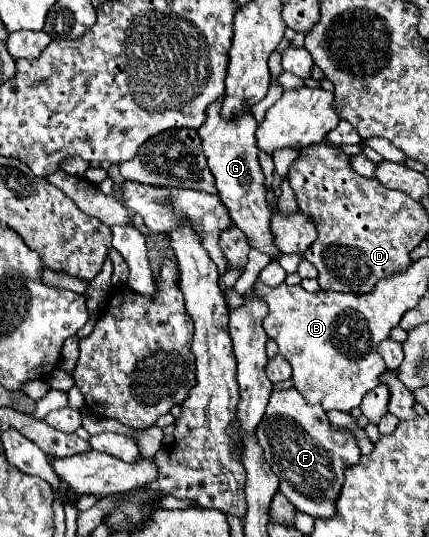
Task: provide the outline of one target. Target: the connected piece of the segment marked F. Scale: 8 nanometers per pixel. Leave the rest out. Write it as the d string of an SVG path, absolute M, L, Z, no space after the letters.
M282 389L272 391L270 403L266 407L266 413L262 417L262 425L258 425L258 439L264 449L264 457L268 465L274 469L274 473L280 479L280 491L290 499L290 503L312 517L332 517L334 515L334 503L340 495L340 487L344 483L344 469L350 465L358 464L361 455L360 448L356 445L356 439L348 431L340 431L344 437L344 443L336 443L334 433L338 433L328 417L326 411L320 405L310 405L304 401L304 397L296 389Z

